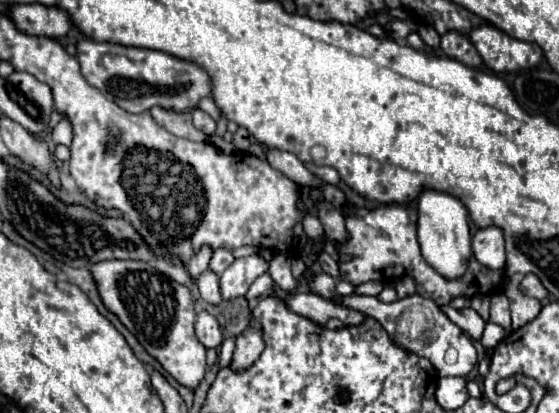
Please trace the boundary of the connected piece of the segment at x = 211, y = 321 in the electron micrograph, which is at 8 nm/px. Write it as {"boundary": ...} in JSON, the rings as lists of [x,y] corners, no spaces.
{"boundary":[[[206,310],[198,312],[198,318],[196,318],[196,338],[200,340],[200,344],[206,350],[208,348],[218,348],[222,344],[222,332],[218,328],[218,322]]]}

